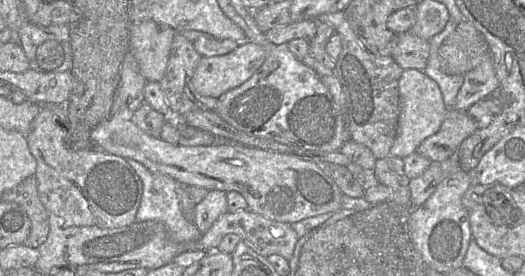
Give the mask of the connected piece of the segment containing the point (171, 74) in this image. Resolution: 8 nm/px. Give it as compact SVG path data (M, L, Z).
M176 33L170 50L165 74L160 86L172 115L183 115L196 109L215 111L218 99L199 94L192 85L192 76L202 56L194 49L193 43L183 35Z

